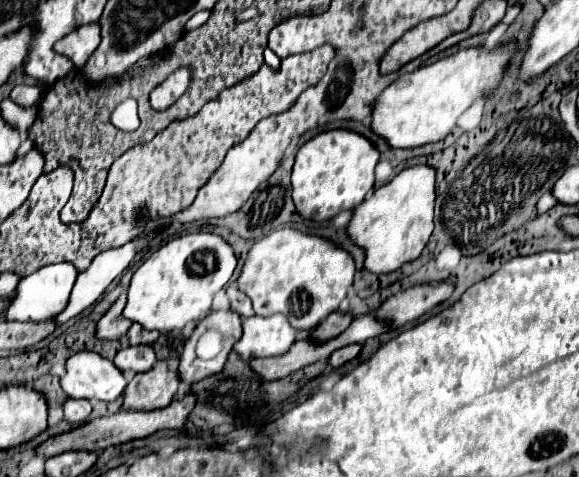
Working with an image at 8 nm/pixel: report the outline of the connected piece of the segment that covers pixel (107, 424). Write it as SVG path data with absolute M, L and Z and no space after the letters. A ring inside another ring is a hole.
M187 392L183 400L175 400L171 402L167 408L163 410L153 410L153 412L117 412L113 416L105 416L105 418L95 418L91 422L85 422L77 428L71 428L63 434L51 436L45 442L41 442L35 448L35 454L39 458L49 458L49 456L57 456L61 452L69 452L69 450L87 450L87 452L99 452L105 450L107 446L115 446L115 444L125 444L131 442L135 438L147 438L159 430L165 428L183 428L187 422L189 412L195 406L195 394Z

